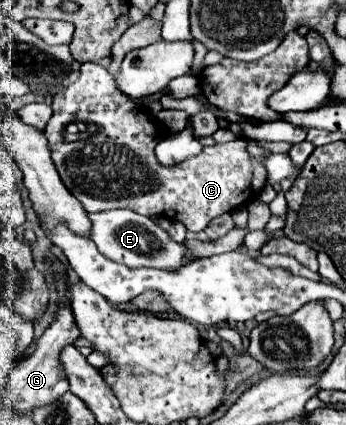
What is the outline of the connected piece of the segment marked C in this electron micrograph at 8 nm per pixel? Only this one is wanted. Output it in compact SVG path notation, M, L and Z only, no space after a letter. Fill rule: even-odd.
M81 65L79 81L73 85L77 87L77 97L71 93L59 93L59 97L53 99L53 117L45 127L51 159L61 181L89 213L131 209L149 217L157 215L177 219L189 231L199 233L211 219L233 211L259 195L267 181L263 161L269 151L259 149L257 141L251 139L205 147L201 155L165 167L165 171L155 171L155 165L139 165L139 157L155 157L155 145L167 133L161 123L155 123L149 111L139 105L139 135L133 143L127 141L125 145L125 139L119 139L117 135L119 103L125 101L125 95L121 95L117 85L105 77L111 75L101 65ZM103 105L111 105L107 107L109 111ZM111 123L115 125L115 143Z

